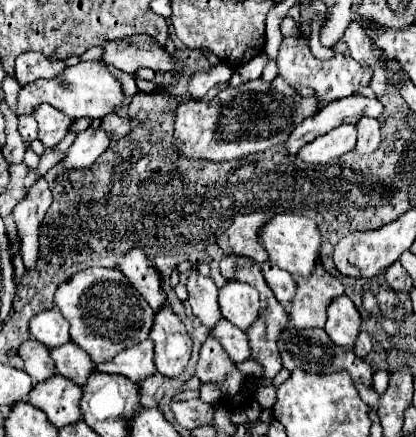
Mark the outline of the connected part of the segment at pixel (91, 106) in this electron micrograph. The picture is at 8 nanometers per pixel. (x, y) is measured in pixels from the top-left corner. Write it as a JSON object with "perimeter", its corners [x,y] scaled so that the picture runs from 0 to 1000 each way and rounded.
{"perimeter":[[[192,142],[188,151],[159,156],[149,169],[130,178],[91,178],[82,188],[67,188],[43,211],[38,233],[38,261],[43,265],[72,265],[96,238],[115,233],[120,243],[149,252],[154,261],[168,261],[168,270],[250,270],[264,256],[284,256],[293,247],[298,211],[288,201],[288,188],[255,160],[250,142]]]}

